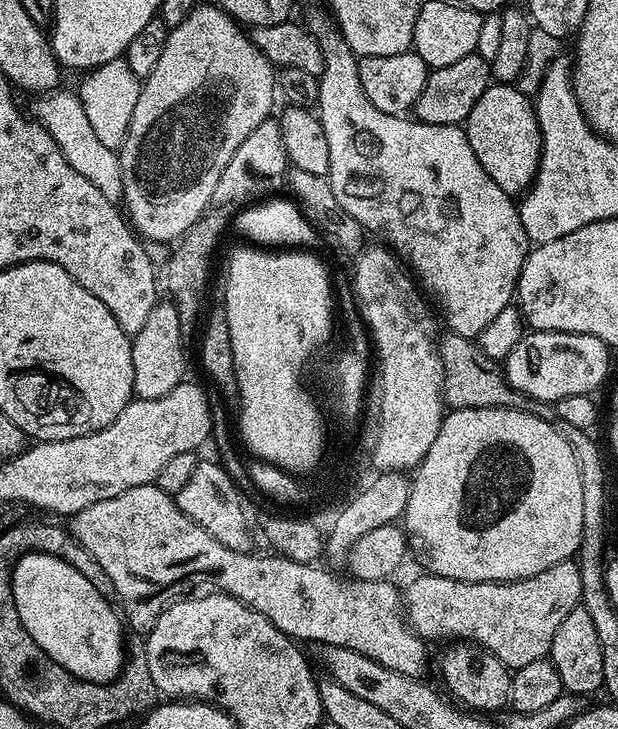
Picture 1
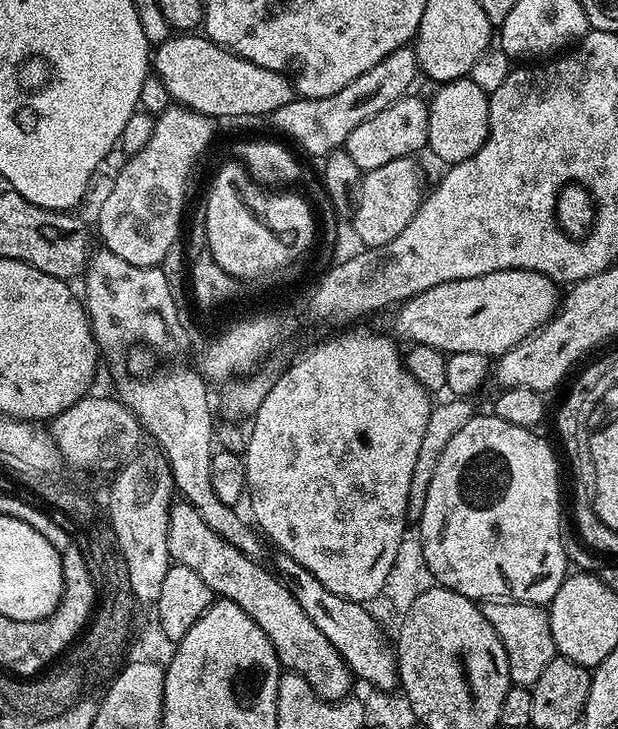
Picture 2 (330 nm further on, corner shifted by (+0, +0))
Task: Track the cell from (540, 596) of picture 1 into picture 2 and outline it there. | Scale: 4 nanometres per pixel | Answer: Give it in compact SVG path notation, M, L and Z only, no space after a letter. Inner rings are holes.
M486 600L480 604L480 609L486 622L490 622L490 626L494 626L494 634L498 634L498 638L506 650L509 681L517 688L531 688L538 682L542 670L546 670L546 666L550 666L550 662L558 655L554 646L554 634L550 634L547 607L539 604L523 604L517 600Z

